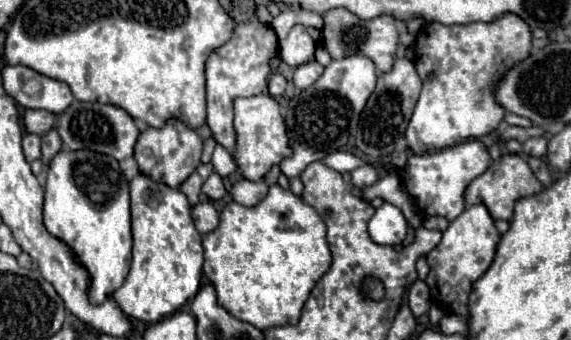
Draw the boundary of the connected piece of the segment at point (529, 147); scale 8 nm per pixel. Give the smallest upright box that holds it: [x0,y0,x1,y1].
[523,136,547,158]

